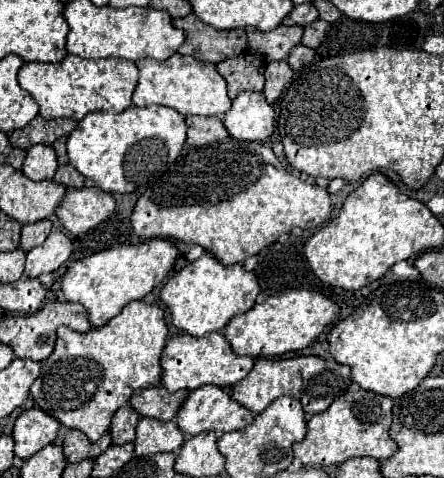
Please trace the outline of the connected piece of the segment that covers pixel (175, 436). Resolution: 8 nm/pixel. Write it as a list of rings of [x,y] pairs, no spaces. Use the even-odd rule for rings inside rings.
[[[141,418],[133,444],[137,456],[147,456],[155,452],[177,452],[183,440],[185,438],[173,420],[163,422],[155,418]]]

